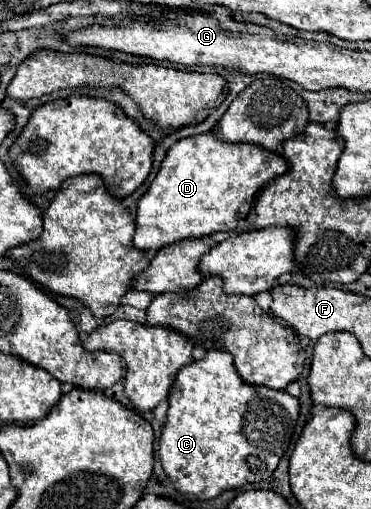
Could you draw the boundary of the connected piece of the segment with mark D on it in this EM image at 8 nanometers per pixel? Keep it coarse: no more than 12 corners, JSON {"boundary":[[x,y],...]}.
{"boundary":[[181,139],[139,199],[133,245],[235,231],[281,153]]}

